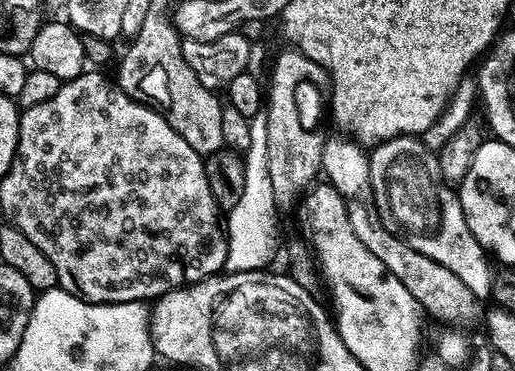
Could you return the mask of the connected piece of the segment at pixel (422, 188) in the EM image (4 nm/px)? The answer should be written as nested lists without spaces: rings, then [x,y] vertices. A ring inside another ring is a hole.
[[[402,135],[376,146],[369,153],[370,182],[385,181],[389,213],[401,224],[400,232],[410,247],[459,275],[460,281],[467,283],[476,297],[488,298],[495,282],[495,272],[489,266],[490,254],[471,235],[460,196],[454,190],[452,193],[449,190],[452,188],[441,180],[437,153],[421,141],[424,140],[417,135]]]

